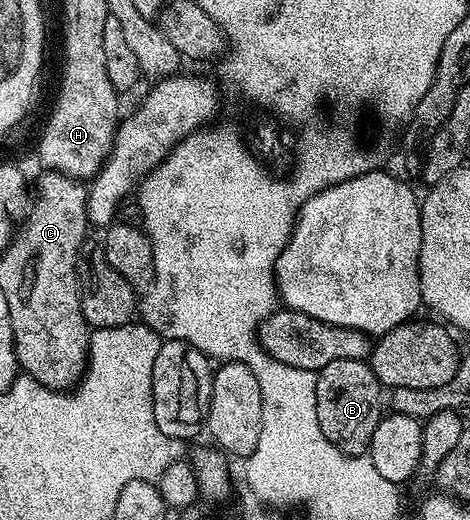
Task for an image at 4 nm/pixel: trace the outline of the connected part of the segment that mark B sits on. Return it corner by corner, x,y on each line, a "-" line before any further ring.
337,360
328,362
318,371
316,382
316,418
320,430
324,430
324,438
332,442
346,456
367,455
372,438
372,430
376,430
379,420
384,415
384,389
378,383
376,374
370,369
366,360

